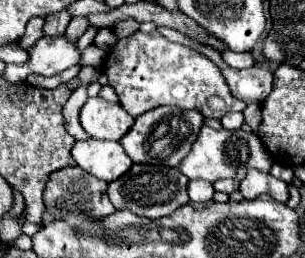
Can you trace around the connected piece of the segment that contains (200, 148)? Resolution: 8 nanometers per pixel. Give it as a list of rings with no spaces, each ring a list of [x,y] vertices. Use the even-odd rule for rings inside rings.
[[[207,125],[201,127],[195,143],[191,145],[189,155],[179,163],[179,171],[187,177],[187,179],[205,179],[209,183],[215,183],[217,179],[225,179],[231,177],[235,181],[241,181],[247,173],[247,169],[259,169],[261,173],[269,173],[271,169],[271,157],[267,153],[267,149],[263,147],[261,139],[255,133],[247,133],[243,129],[237,131],[215,131]]]

